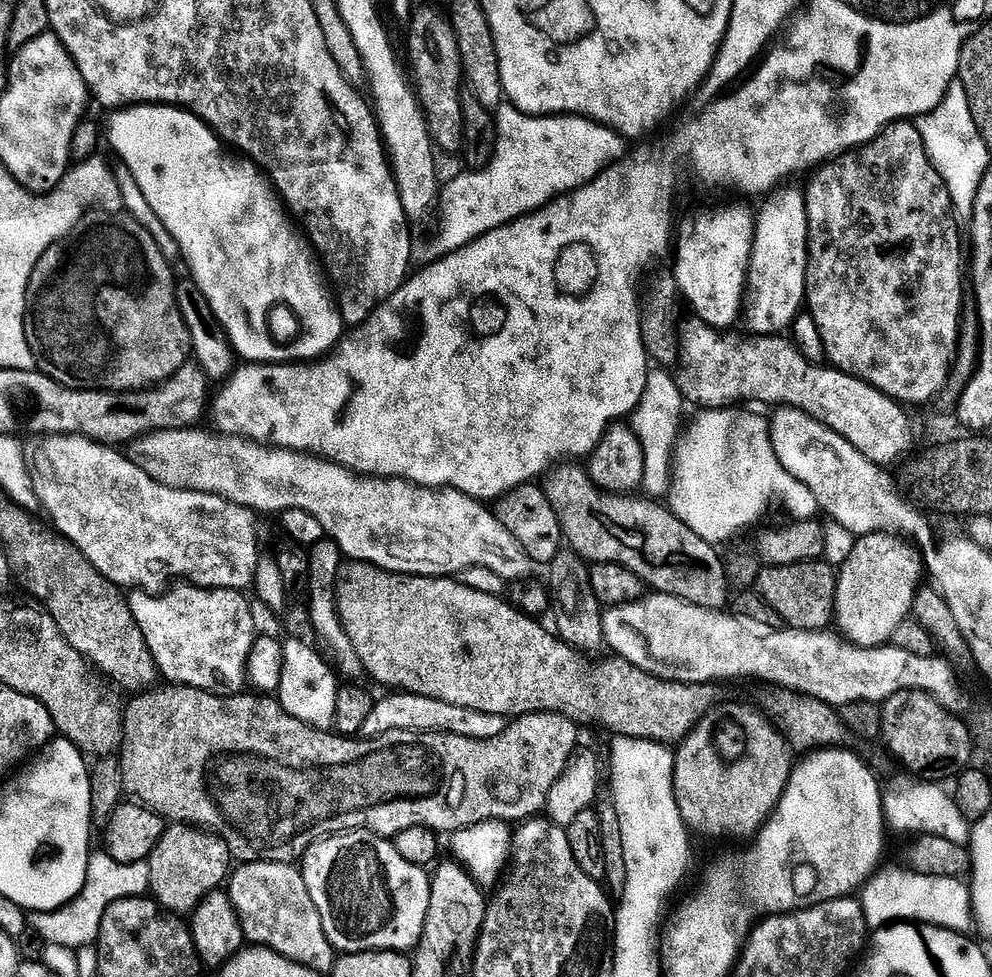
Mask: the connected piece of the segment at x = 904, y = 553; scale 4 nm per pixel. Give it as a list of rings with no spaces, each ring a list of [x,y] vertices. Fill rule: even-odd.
[[[874,532],[866,536],[859,537],[854,543],[855,546],[852,552],[847,556],[843,562],[841,568],[837,571],[836,590],[834,596],[834,622],[837,623],[840,630],[839,633],[851,644],[860,648],[879,648],[887,645],[891,640],[886,636],[886,624],[876,624],[876,620],[872,620],[874,616],[866,616],[866,602],[872,598],[876,600],[876,586],[880,584],[882,580],[882,574],[886,578],[886,574],[890,576],[890,580],[896,580],[896,578],[904,578],[908,574],[923,575],[923,557],[921,553],[905,539],[898,537],[897,535],[890,535],[884,532]]]

